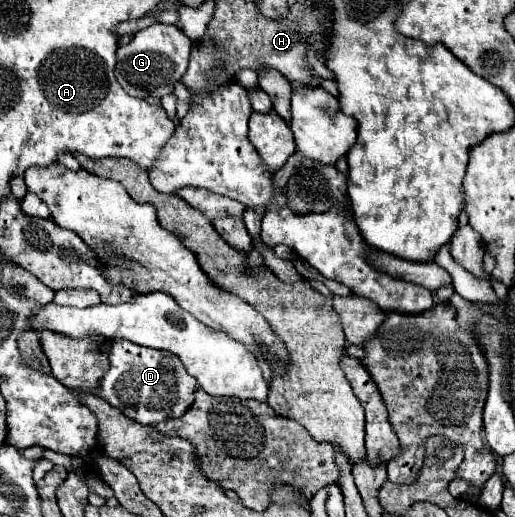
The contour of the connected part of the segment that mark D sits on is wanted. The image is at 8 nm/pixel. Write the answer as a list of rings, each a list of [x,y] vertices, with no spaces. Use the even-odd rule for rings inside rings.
[[[114,340],[110,350],[110,368],[96,394],[124,412],[130,420],[144,426],[156,426],[168,418],[182,418],[194,402],[196,386],[198,382],[186,372],[176,354],[138,346],[130,340]]]

